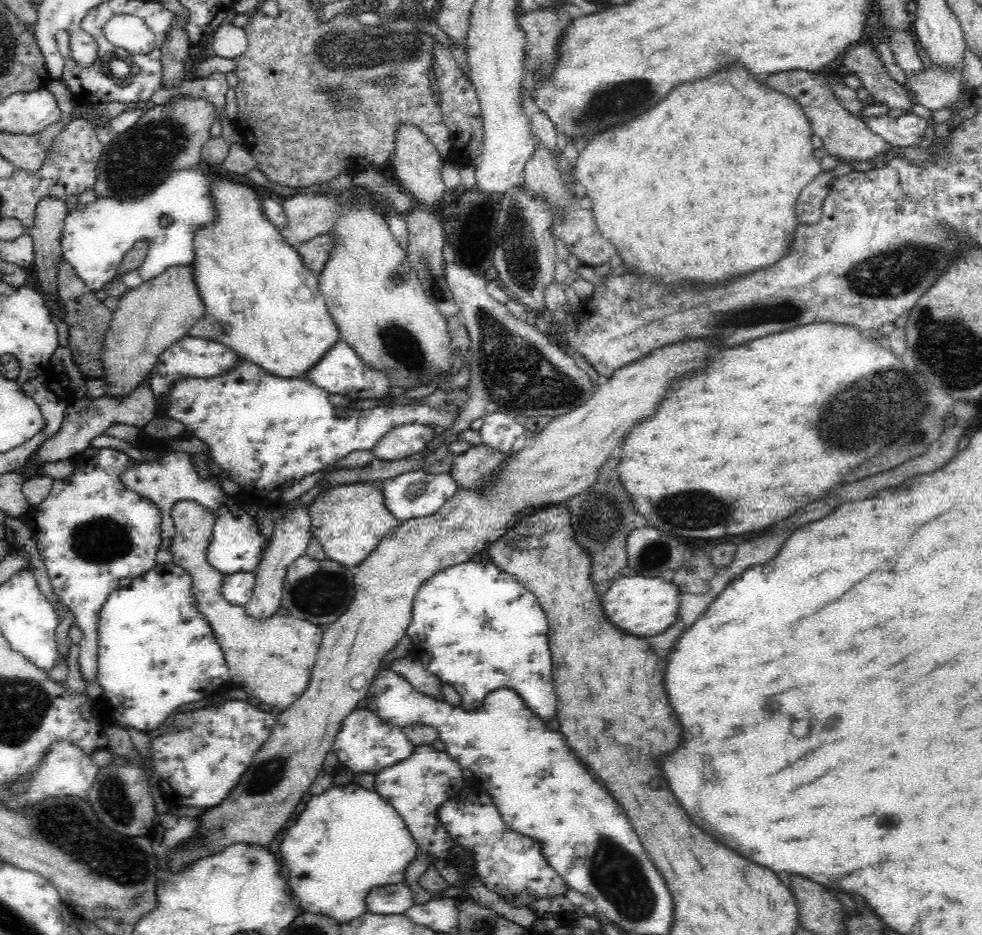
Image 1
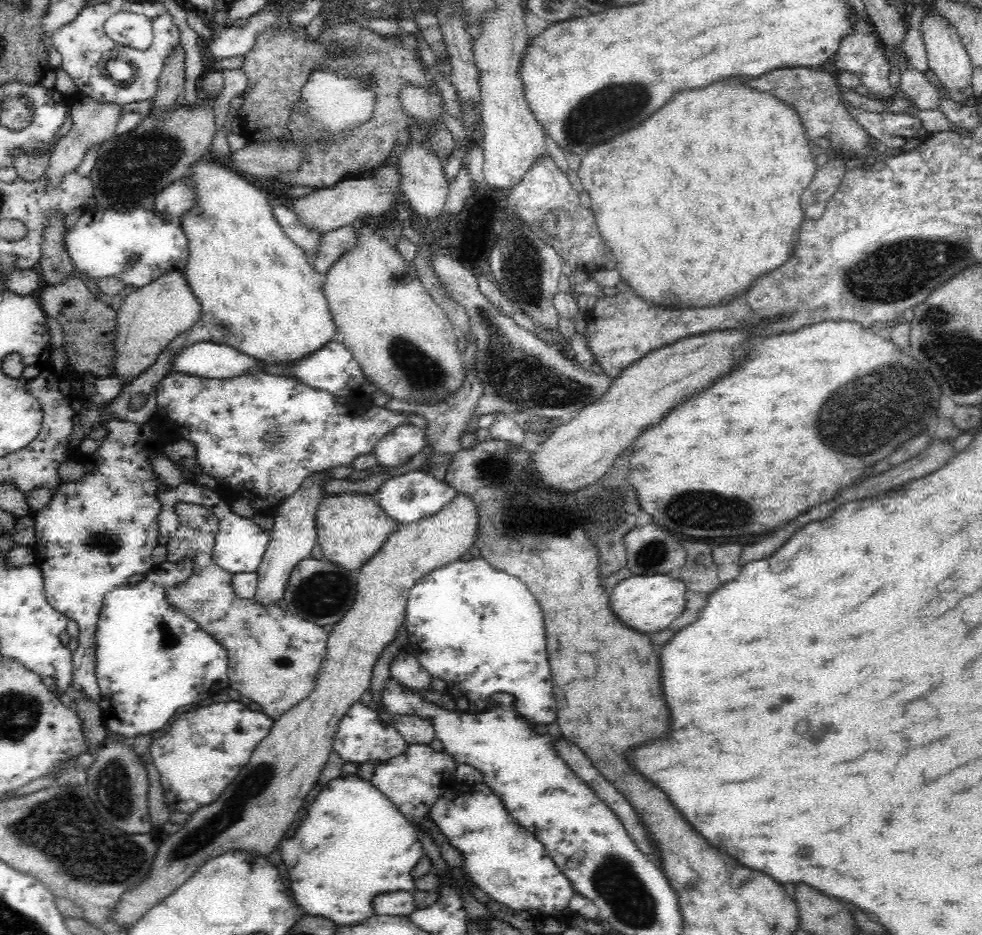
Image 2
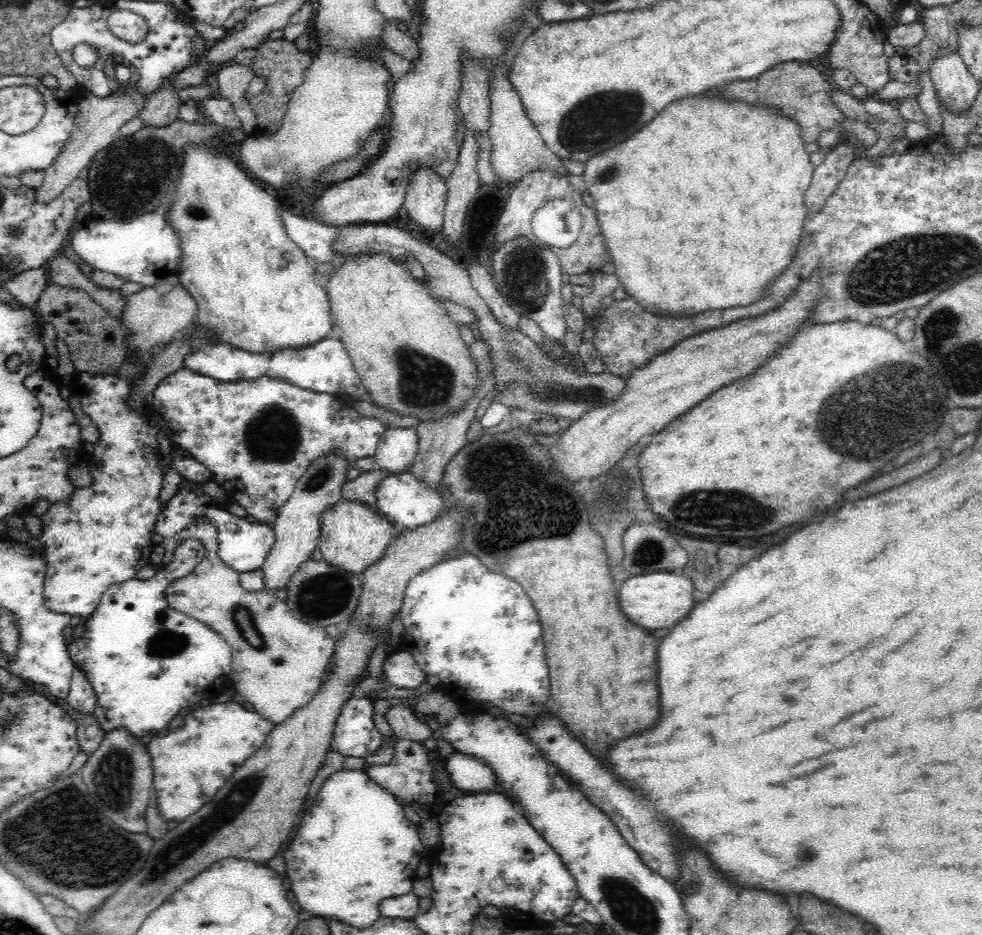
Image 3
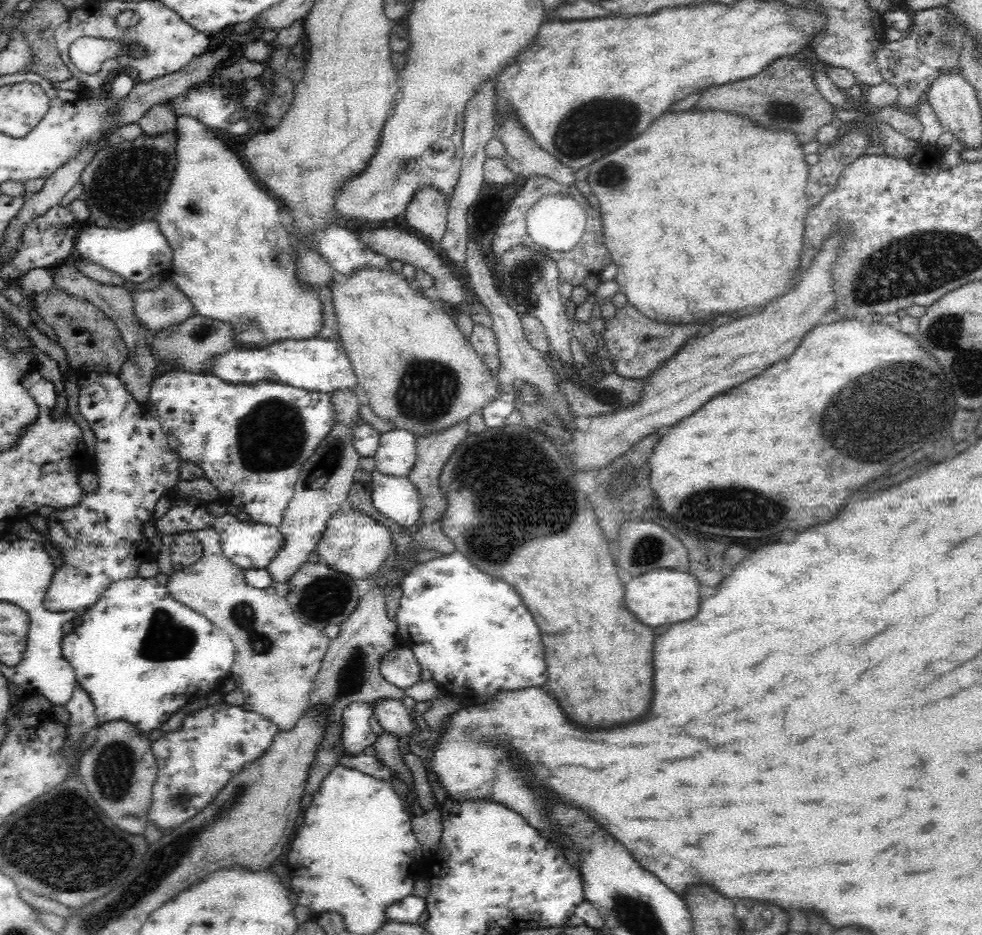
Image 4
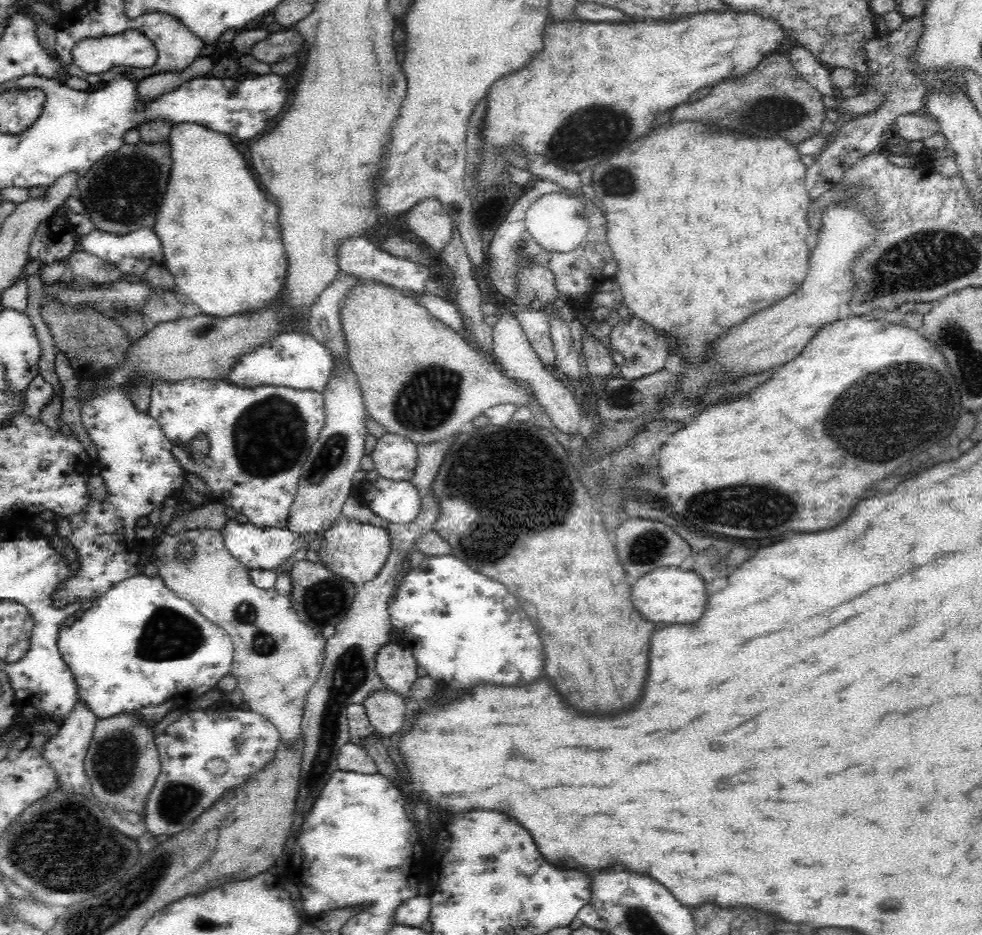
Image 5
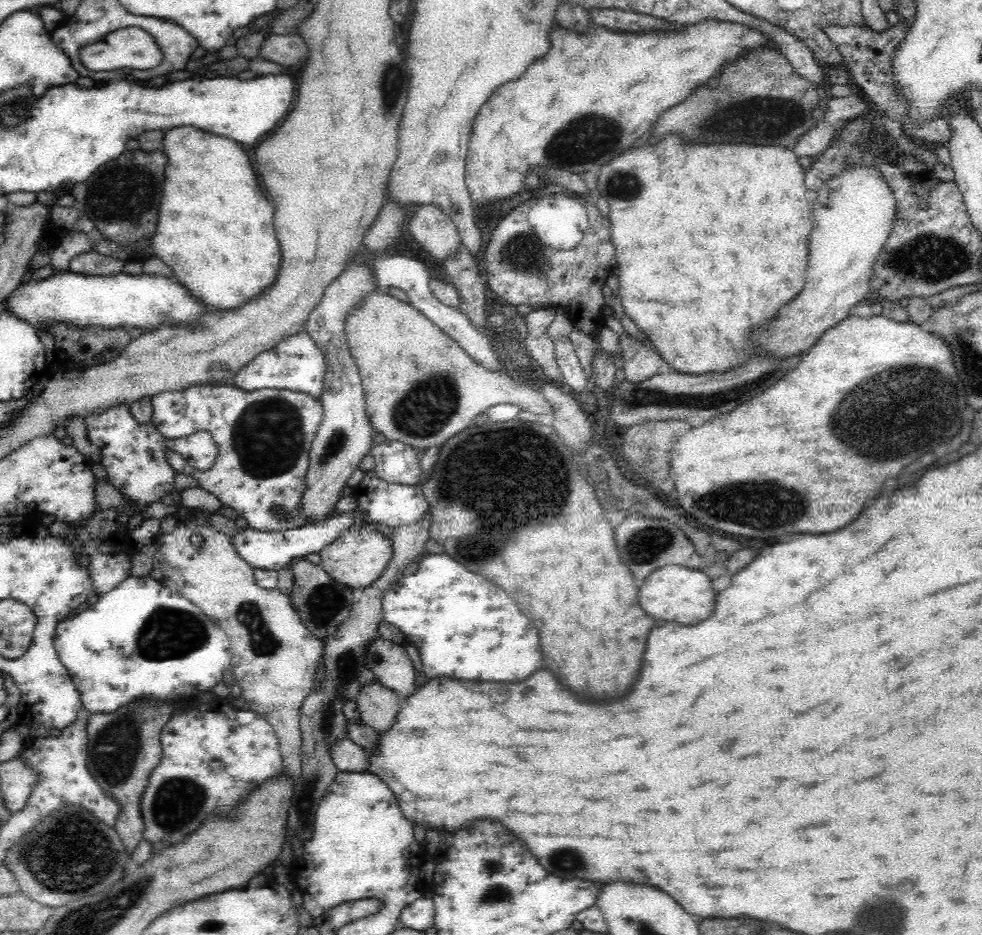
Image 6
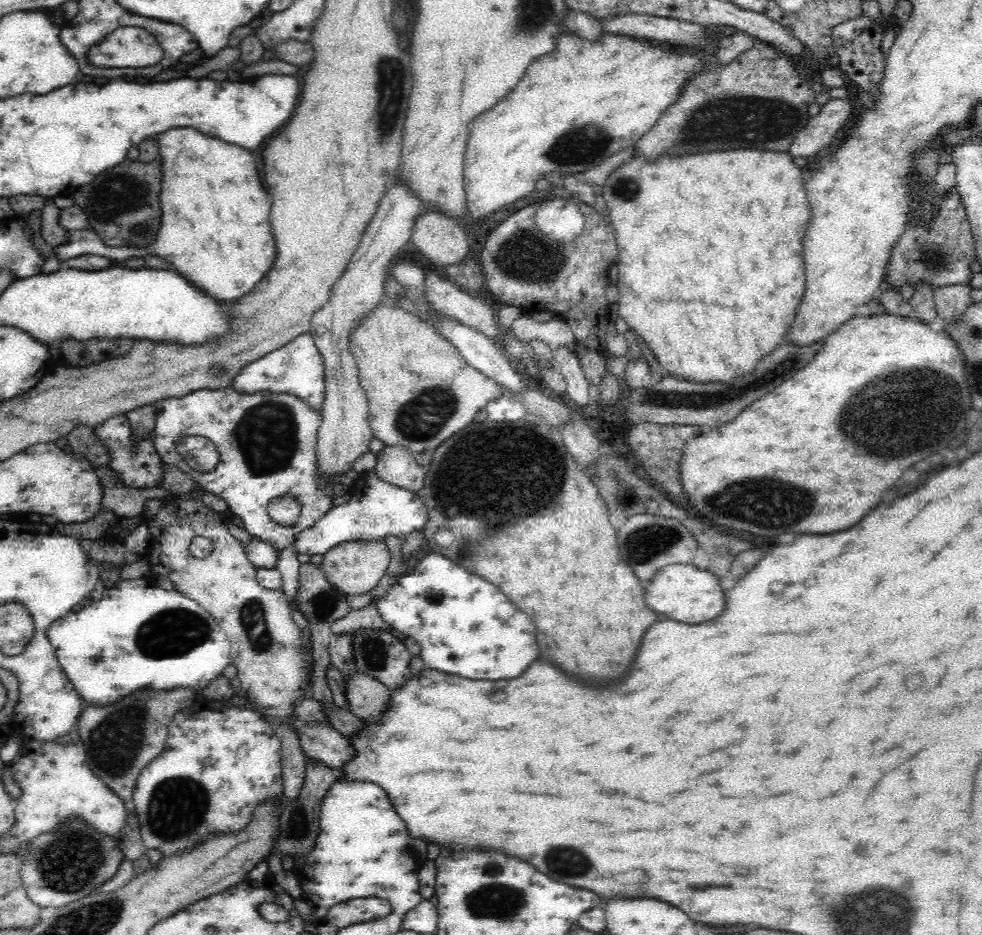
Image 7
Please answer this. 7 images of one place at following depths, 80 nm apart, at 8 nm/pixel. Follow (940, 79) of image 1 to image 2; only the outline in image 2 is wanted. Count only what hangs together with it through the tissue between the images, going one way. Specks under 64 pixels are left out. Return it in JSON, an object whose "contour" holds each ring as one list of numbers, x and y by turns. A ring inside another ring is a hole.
{"contour":[[913,69,902,70,902,78,894,90,903,92,907,98,924,110,937,109,940,96,946,96,944,87,936,88,925,76]]}

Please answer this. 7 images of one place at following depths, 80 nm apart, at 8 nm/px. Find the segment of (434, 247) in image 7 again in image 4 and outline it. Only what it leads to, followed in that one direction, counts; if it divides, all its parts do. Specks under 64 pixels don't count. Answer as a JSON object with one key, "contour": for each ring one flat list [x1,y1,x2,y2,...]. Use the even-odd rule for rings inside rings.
{"contour":[[422,187,413,195,405,210,406,222,420,234,440,244,448,223,446,197,435,187]]}

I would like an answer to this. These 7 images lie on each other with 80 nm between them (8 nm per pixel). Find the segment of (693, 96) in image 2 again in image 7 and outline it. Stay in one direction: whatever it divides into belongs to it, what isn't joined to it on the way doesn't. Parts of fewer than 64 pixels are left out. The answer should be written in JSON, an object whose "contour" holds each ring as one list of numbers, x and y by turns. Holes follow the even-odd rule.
{"contour":[[748,149,730,150,730,152,712,152,712,154,696,154,696,156,686,156,686,158,668,158,668,155,662,155,662,158,658,157,652,162,646,161,644,157,634,157,620,166,620,168,614,170,606,179,602,195,609,208,610,224,613,225,613,229,616,231,616,242,619,250,619,255,617,256,619,273,616,284,619,290,619,300,617,301,619,314,627,322,630,330,638,334,642,342,652,351,652,354,654,354,660,366,662,366,664,370,667,370,667,375,696,383,728,383,724,382,724,380,732,381,738,377,743,377,744,374,748,374,748,372,752,372,760,362,760,360,756,360,756,358,764,358,765,355,772,352,772,350,784,342,785,334,788,332,789,326,795,319,795,310,805,293,806,279,804,278,804,266,802,266,802,264,804,264,804,262,802,262,802,238,804,228,806,228,808,224,808,219,811,218,810,205,808,204,806,196,806,186,804,186,805,174,794,165,792,159,792,156,788,155,787,151]]}

